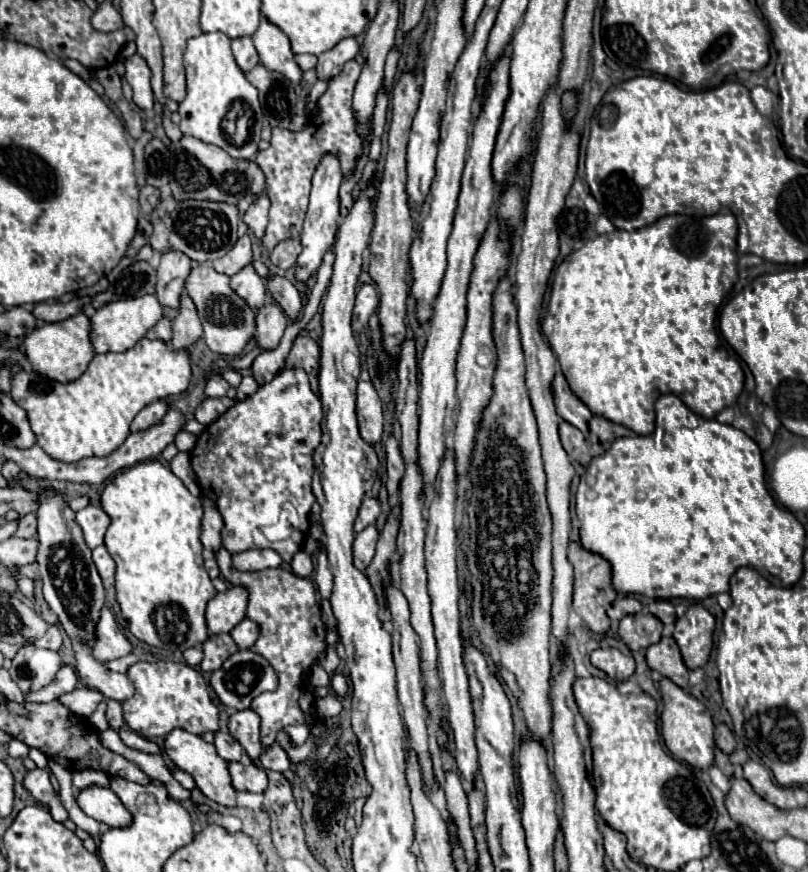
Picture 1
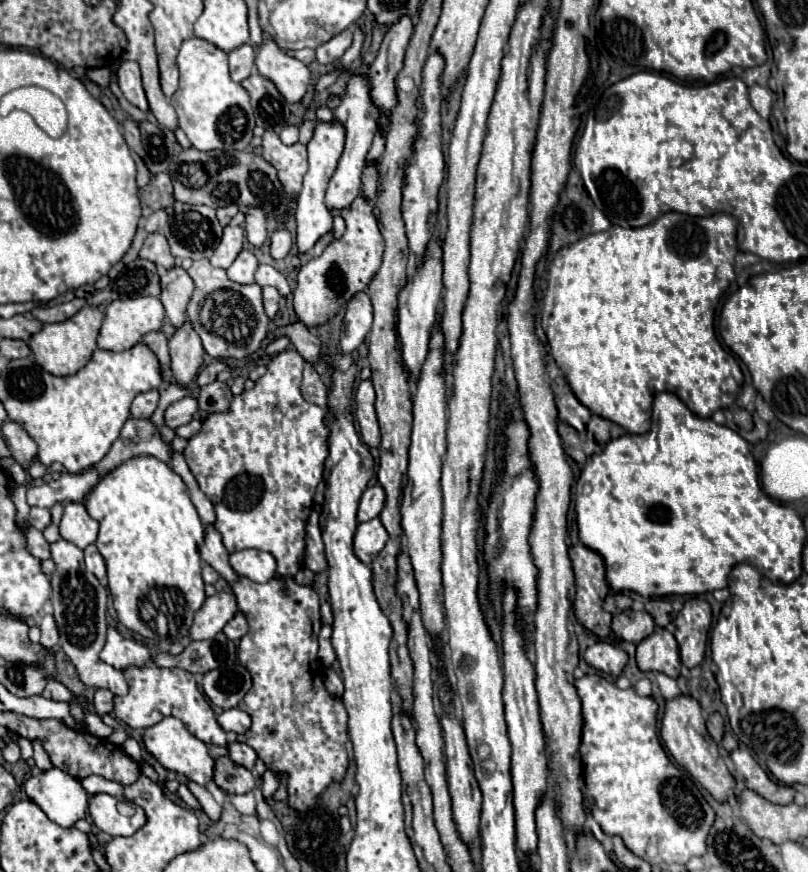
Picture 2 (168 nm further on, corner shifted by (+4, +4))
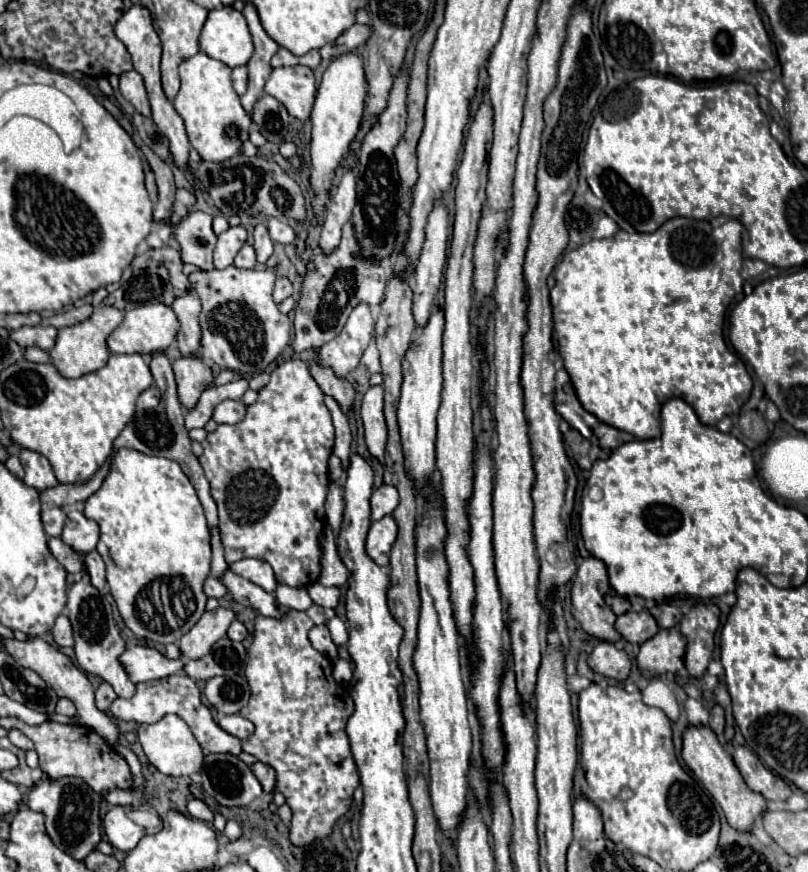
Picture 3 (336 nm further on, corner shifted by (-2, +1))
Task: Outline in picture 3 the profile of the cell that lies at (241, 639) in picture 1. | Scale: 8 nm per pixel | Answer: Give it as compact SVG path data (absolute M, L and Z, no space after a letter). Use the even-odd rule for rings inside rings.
M233 621L231 627L229 627L229 631L227 631L227 637L229 637L231 641L243 641L243 639L247 637L245 625L243 625L241 621Z

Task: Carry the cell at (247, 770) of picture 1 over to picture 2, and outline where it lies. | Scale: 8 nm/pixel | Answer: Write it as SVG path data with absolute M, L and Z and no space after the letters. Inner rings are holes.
M221 756L215 760L215 784L229 794L245 794L257 786L257 780L251 770L233 764L229 756Z

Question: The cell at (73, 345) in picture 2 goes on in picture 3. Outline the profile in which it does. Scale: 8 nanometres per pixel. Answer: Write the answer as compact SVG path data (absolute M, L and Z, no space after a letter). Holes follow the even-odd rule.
M103 307L97 309L87 321L77 323L73 327L63 327L59 329L57 335L57 343L51 349L51 361L53 365L59 369L61 375L65 377L83 377L87 373L93 373L97 369L101 369L107 359L109 359L109 349L107 349L107 335L119 327L123 321L123 313L115 307Z

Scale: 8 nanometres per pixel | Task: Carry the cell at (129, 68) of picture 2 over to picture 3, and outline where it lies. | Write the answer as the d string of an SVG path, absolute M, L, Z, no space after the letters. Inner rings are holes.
M127 71L119 77L119 91L135 107L137 113L151 117L151 107L149 107L145 85L143 85L143 77L137 71Z

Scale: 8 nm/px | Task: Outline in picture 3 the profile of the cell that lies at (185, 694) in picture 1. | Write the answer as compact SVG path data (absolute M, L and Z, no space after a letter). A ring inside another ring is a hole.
M177 673L165 679L157 679L157 681L145 681L137 685L137 693L131 699L121 699L117 697L109 711L123 721L137 721L137 723L155 723L159 721L163 715L167 713L175 713L179 715L191 729L191 733L195 735L197 743L211 753L229 753L229 755L239 755L241 753L241 741L233 735L229 735L227 731L223 731L215 721L213 715L209 711L209 707L205 707L201 703L201 693L195 685L195 681L191 677L187 677L185 673Z

